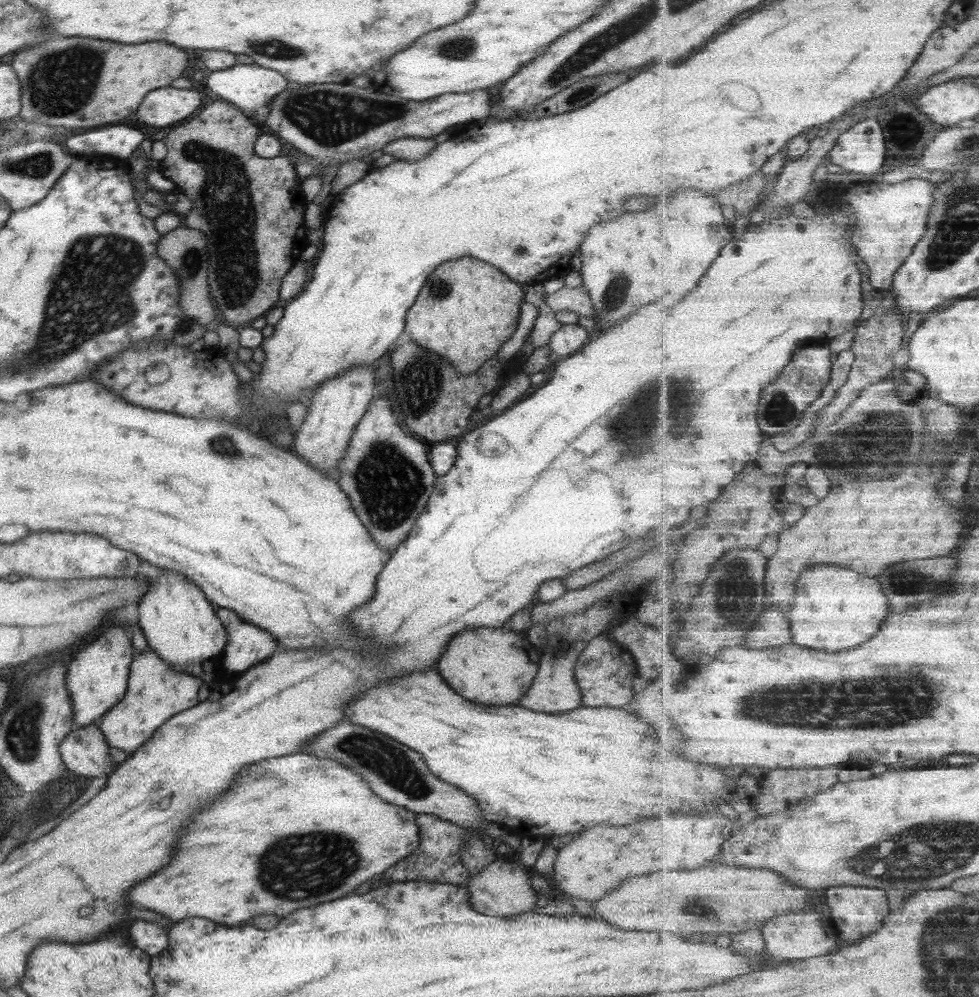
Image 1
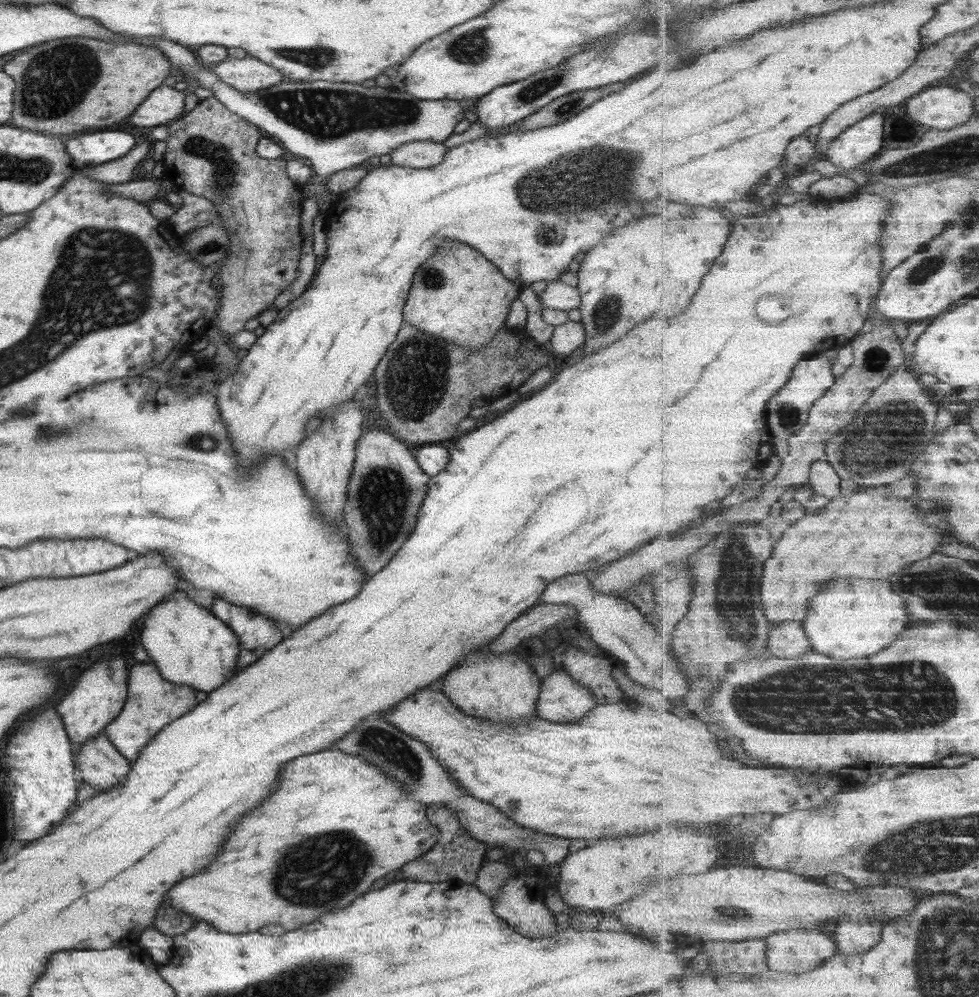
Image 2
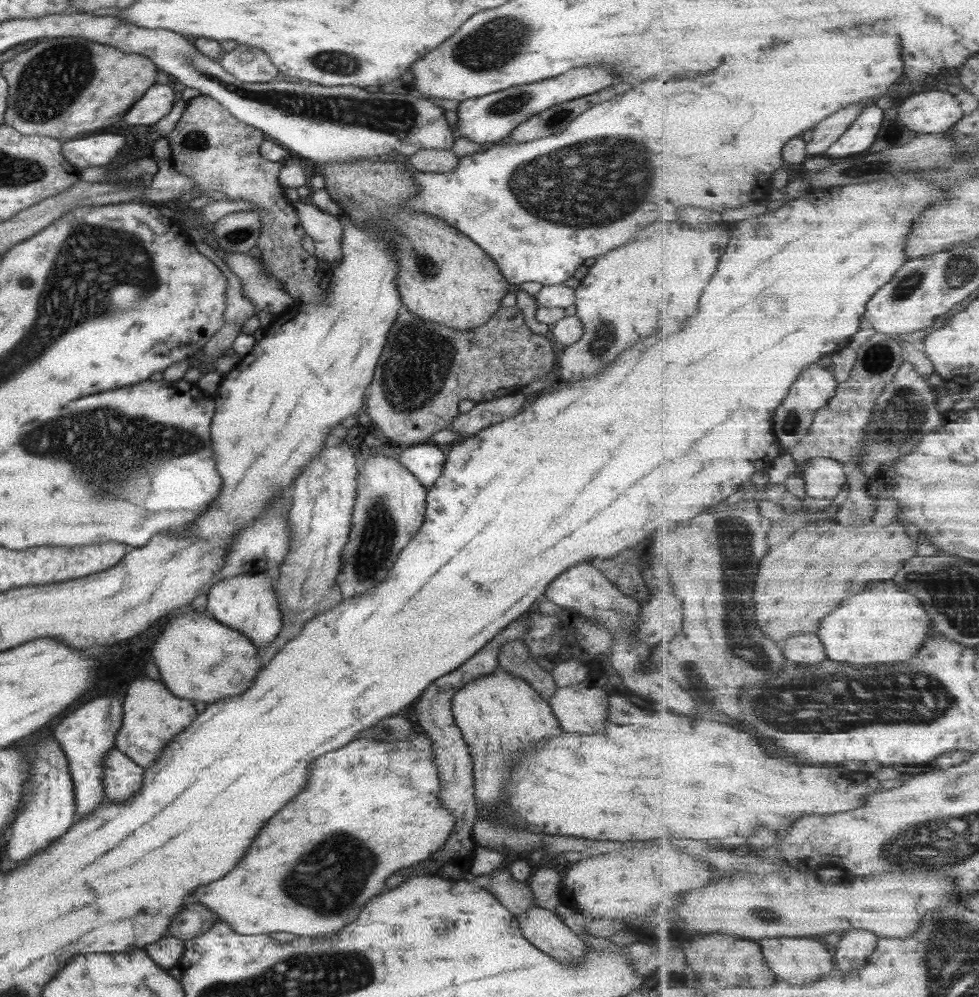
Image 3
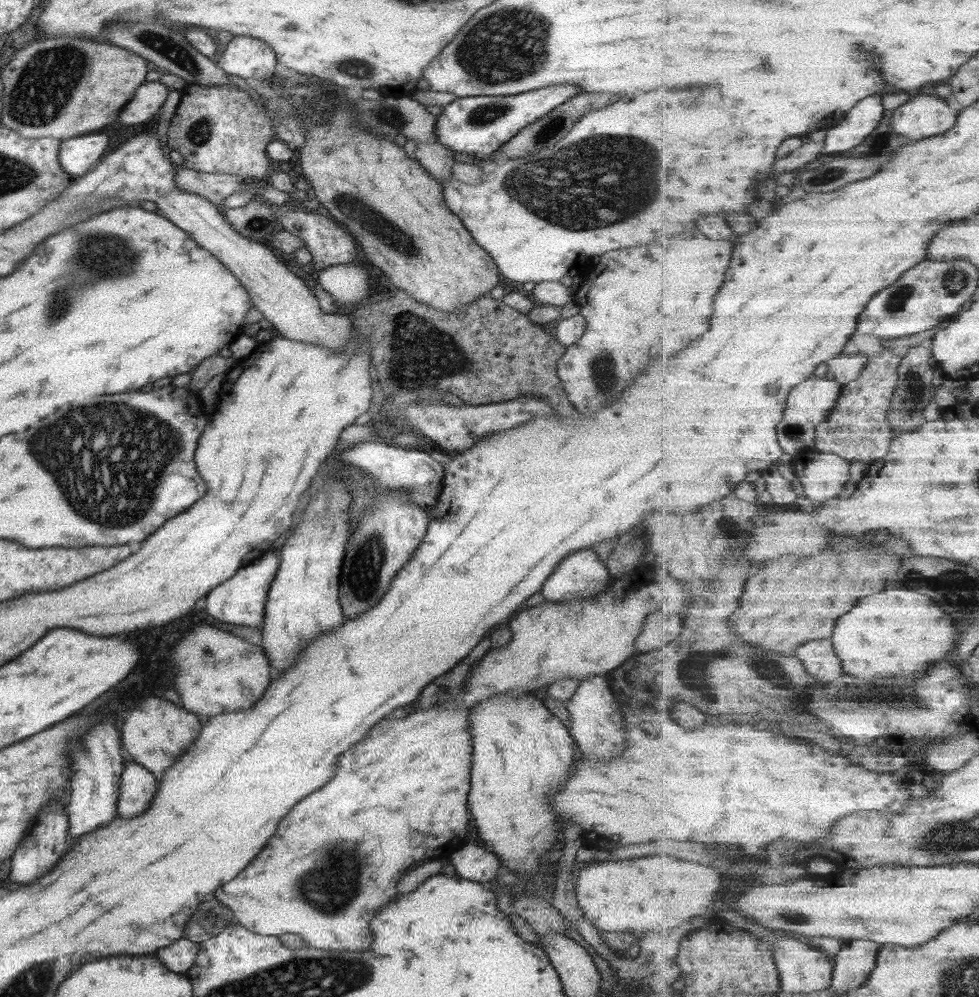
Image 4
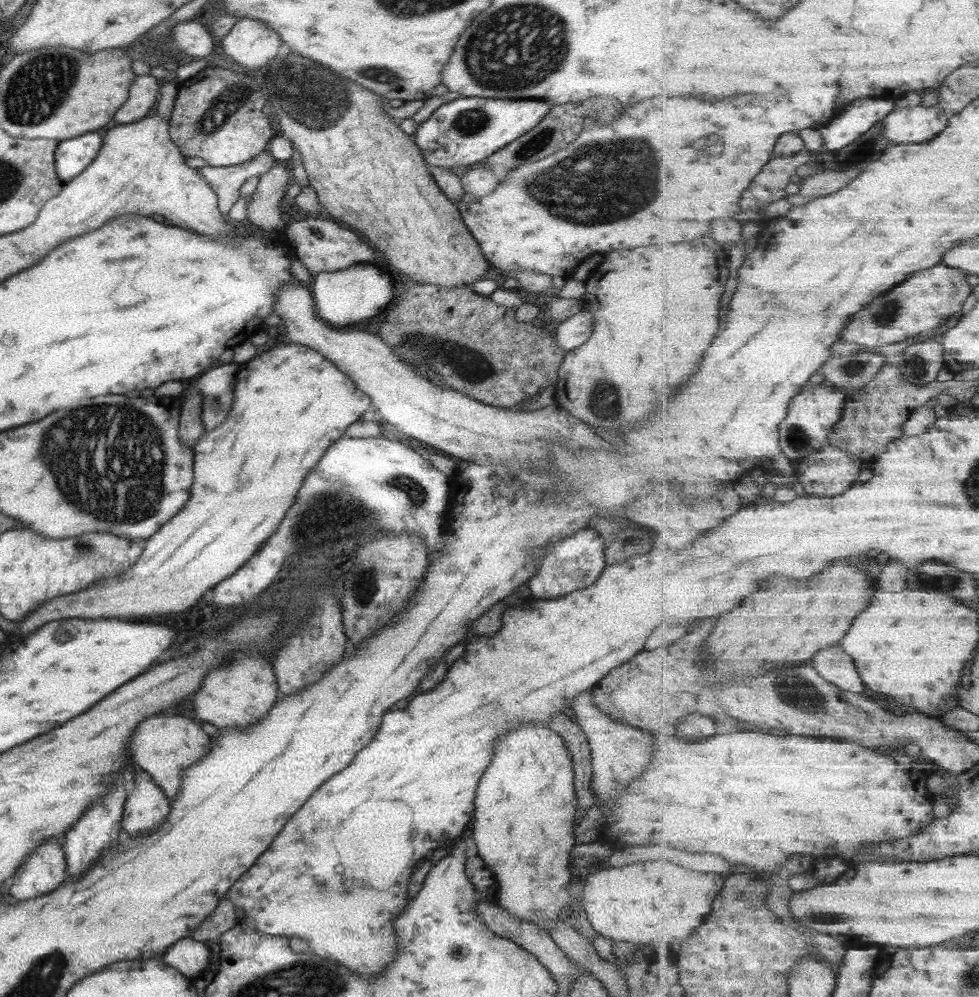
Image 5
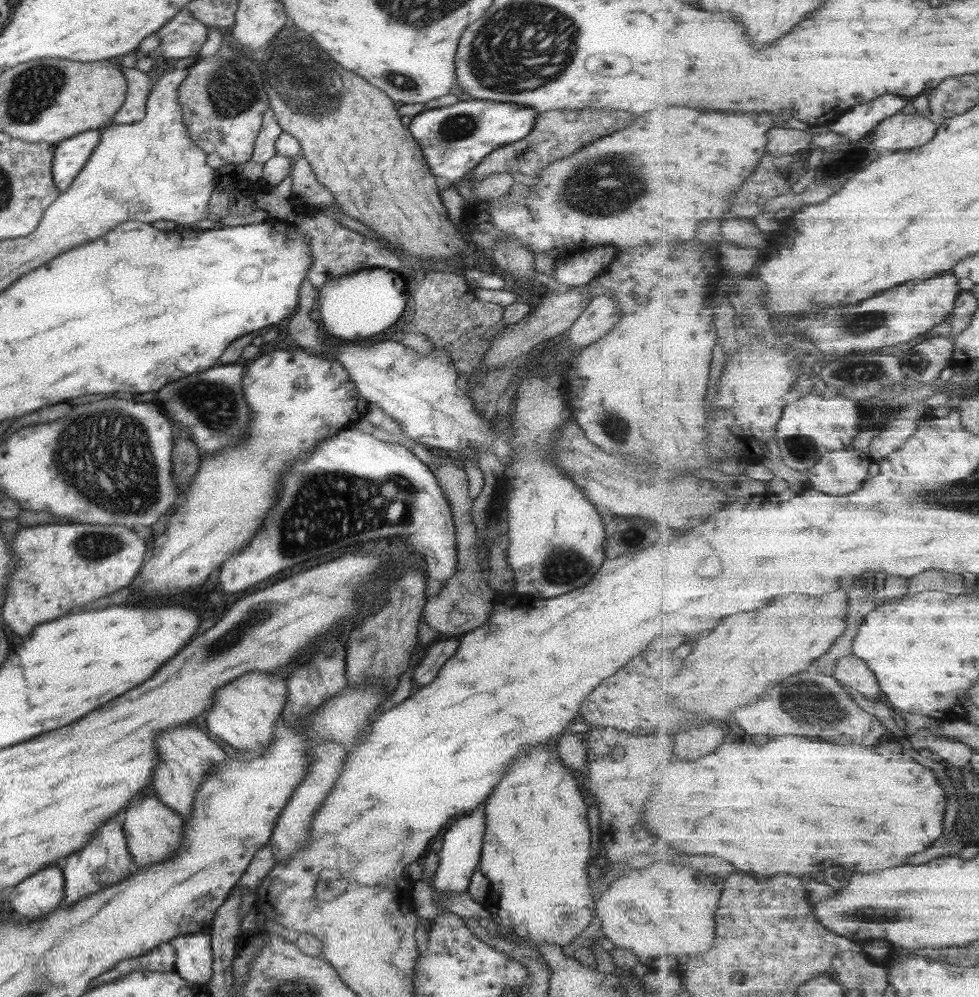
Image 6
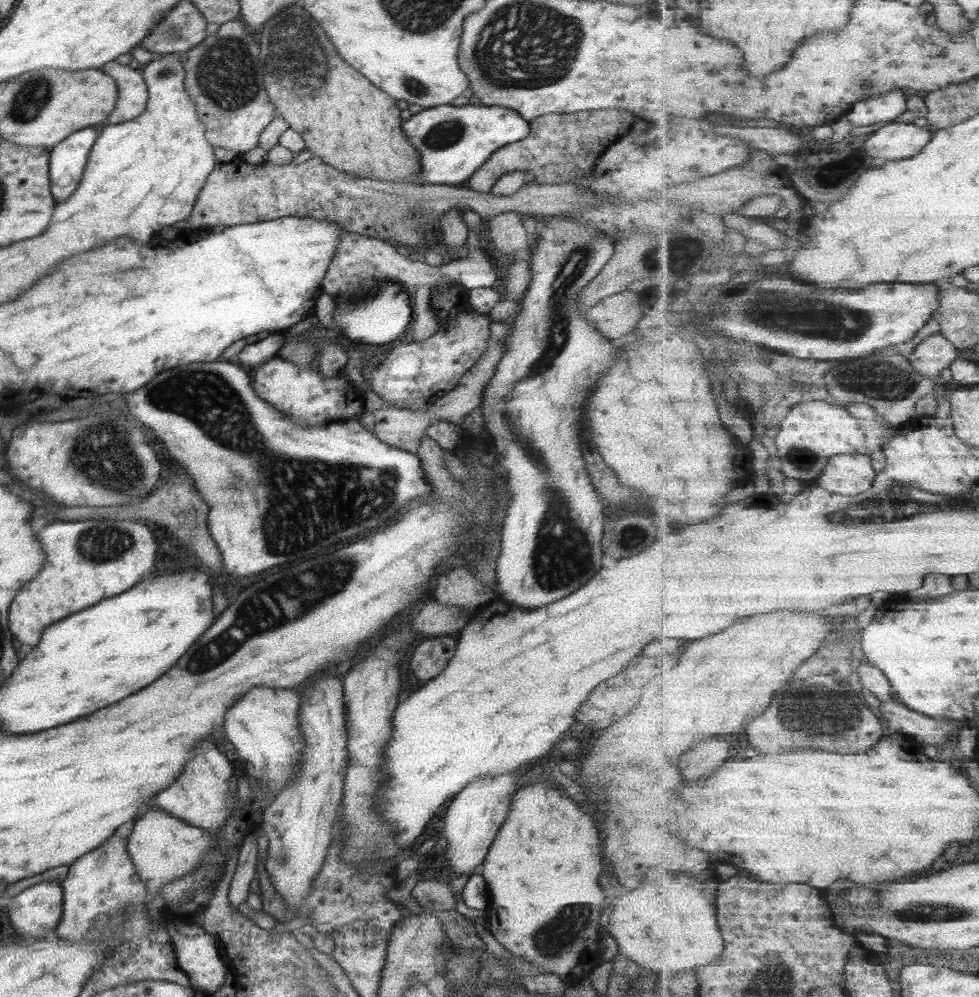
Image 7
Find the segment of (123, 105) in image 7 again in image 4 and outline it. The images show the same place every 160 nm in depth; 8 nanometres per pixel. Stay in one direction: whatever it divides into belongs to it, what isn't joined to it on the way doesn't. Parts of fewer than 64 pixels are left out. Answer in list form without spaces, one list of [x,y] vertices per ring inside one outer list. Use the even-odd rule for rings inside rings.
[[[143,81],[125,104],[125,112],[119,114],[119,120],[123,124],[139,124],[137,128],[152,125],[168,89],[159,81]]]

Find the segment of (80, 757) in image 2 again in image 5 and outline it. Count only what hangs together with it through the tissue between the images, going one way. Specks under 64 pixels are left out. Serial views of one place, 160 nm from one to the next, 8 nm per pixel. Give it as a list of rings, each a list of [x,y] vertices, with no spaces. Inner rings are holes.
[[[147,773],[133,775],[133,782],[133,793],[124,802],[120,822],[129,838],[145,836],[151,828],[163,824],[171,803]]]

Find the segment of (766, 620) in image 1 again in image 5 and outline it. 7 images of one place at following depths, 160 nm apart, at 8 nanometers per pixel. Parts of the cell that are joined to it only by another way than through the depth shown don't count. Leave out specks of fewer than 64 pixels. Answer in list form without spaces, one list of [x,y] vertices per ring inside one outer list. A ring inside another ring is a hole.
[[[841,646],[821,650],[821,654],[817,654],[813,660],[820,675],[834,685],[853,692],[865,690],[865,684],[855,668],[853,658]]]

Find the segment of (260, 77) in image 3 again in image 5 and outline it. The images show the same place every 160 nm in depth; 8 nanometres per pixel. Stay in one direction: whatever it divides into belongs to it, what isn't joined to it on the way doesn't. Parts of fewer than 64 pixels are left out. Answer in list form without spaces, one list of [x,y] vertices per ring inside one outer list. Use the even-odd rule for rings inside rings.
[[[241,18],[221,39],[219,50],[223,50],[223,54],[235,64],[257,70],[267,60],[275,58],[279,46],[281,38],[269,30],[267,24],[253,18]]]

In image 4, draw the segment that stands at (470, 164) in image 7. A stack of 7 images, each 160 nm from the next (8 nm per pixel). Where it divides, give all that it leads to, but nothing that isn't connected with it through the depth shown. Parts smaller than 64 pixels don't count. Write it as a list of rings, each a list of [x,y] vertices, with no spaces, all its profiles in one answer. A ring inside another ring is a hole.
[[[554,84],[537,90],[530,90],[517,96],[479,96],[479,98],[456,98],[443,107],[434,122],[434,141],[451,152],[469,154],[475,163],[488,160],[504,142],[511,140],[523,126],[545,116],[555,107],[563,104],[570,96],[579,93],[576,86]]]

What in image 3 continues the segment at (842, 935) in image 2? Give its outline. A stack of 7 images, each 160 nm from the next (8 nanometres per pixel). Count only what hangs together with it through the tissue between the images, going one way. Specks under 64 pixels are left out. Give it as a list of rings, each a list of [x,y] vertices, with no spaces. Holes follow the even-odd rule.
[[[851,930],[849,934],[843,934],[834,954],[837,968],[841,968],[845,972],[863,968],[867,964],[869,956],[873,954],[873,950],[877,948],[877,942],[879,942],[879,938],[867,930]]]

